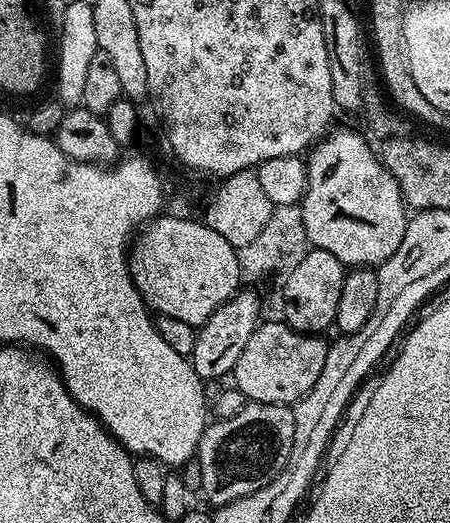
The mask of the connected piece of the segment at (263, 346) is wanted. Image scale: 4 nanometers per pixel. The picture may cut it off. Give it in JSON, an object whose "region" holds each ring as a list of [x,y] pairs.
{"region":[[[284,322],[278,324],[258,323],[251,334],[243,354],[231,373],[232,383],[245,395],[246,401],[254,404],[294,405],[315,386],[330,346],[328,339],[308,332],[296,332]]]}

